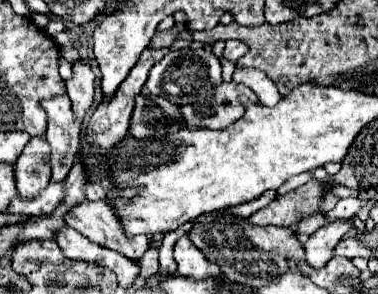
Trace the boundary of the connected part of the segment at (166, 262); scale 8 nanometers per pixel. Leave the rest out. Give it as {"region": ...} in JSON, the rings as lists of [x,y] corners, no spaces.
{"region":[[[194,221],[185,223],[178,229],[172,231],[170,235],[164,235],[164,241],[160,245],[160,269],[158,269],[158,273],[162,273],[164,277],[176,273],[176,263],[174,263],[174,257],[172,257],[172,247],[174,247],[176,239],[184,234],[188,234],[192,225],[194,225]]]}

